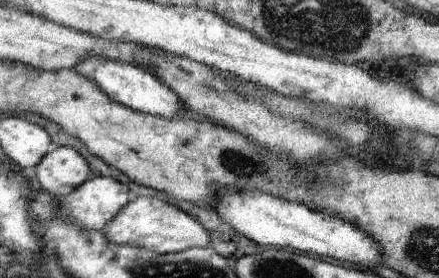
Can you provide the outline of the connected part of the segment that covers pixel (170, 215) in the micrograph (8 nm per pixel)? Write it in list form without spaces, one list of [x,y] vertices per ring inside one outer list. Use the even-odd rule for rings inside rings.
[[[138,197],[132,199],[109,221],[101,232],[112,242],[118,245],[131,245],[157,254],[178,253],[191,246],[209,246],[207,230],[188,213],[173,208],[157,197]]]

